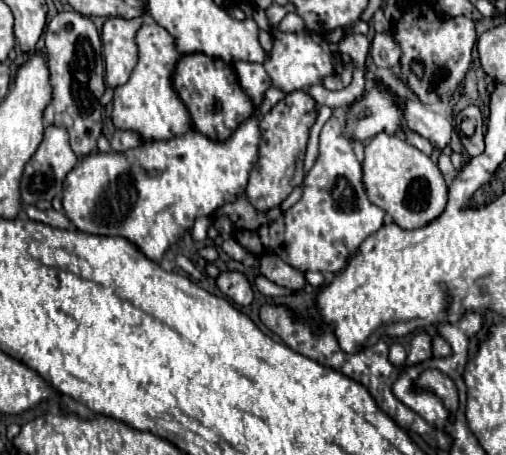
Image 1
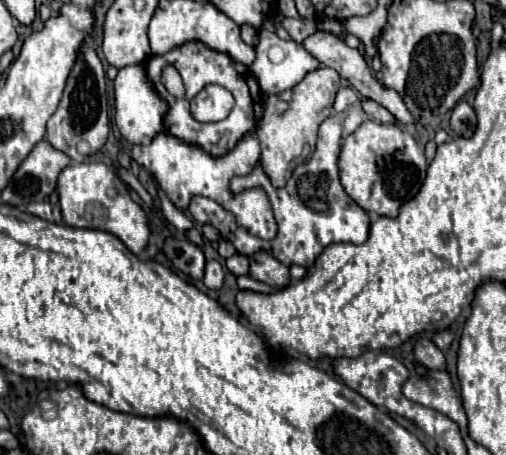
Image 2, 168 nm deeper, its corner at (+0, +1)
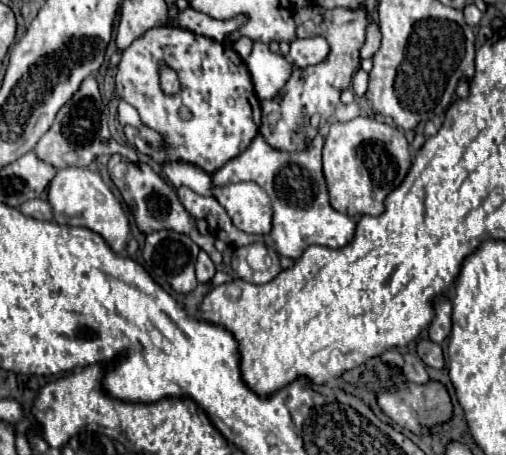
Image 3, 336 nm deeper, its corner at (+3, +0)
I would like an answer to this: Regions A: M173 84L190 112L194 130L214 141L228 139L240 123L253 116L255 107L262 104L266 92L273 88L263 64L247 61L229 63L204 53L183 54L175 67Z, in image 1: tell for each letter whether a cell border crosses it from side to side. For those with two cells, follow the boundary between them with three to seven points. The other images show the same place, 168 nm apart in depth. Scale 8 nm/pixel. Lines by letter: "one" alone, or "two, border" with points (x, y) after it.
A: two, border (232, 63), (233, 72), (236, 75), (239, 86), (255, 106)

